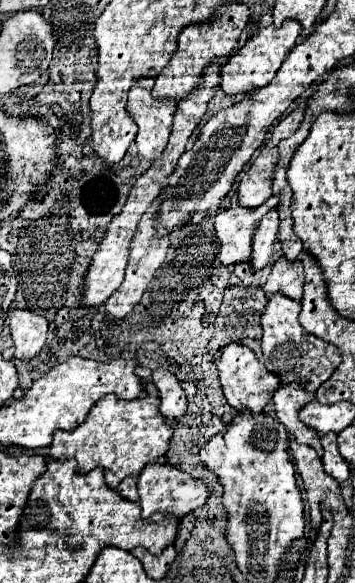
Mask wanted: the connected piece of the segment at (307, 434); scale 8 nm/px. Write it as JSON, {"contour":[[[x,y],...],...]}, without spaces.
{"contour":[[[295,382],[295,384],[285,384],[281,386],[275,394],[273,394],[273,408],[275,408],[275,416],[277,420],[287,428],[287,432],[295,434],[295,440],[299,444],[307,444],[311,448],[315,448],[317,452],[321,452],[321,440],[319,434],[311,428],[307,428],[297,412],[301,410],[303,404],[315,400],[315,392],[307,392],[305,382]]]}

